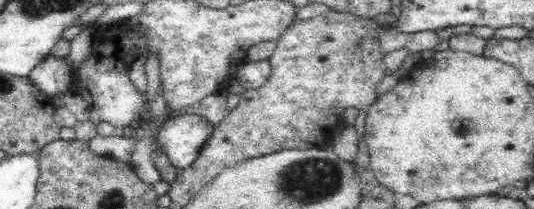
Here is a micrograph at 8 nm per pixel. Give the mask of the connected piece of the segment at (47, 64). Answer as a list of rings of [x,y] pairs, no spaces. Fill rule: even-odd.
[[[48,54],[36,64],[27,77],[42,93],[57,102],[58,95],[69,89],[71,74],[66,58]]]

